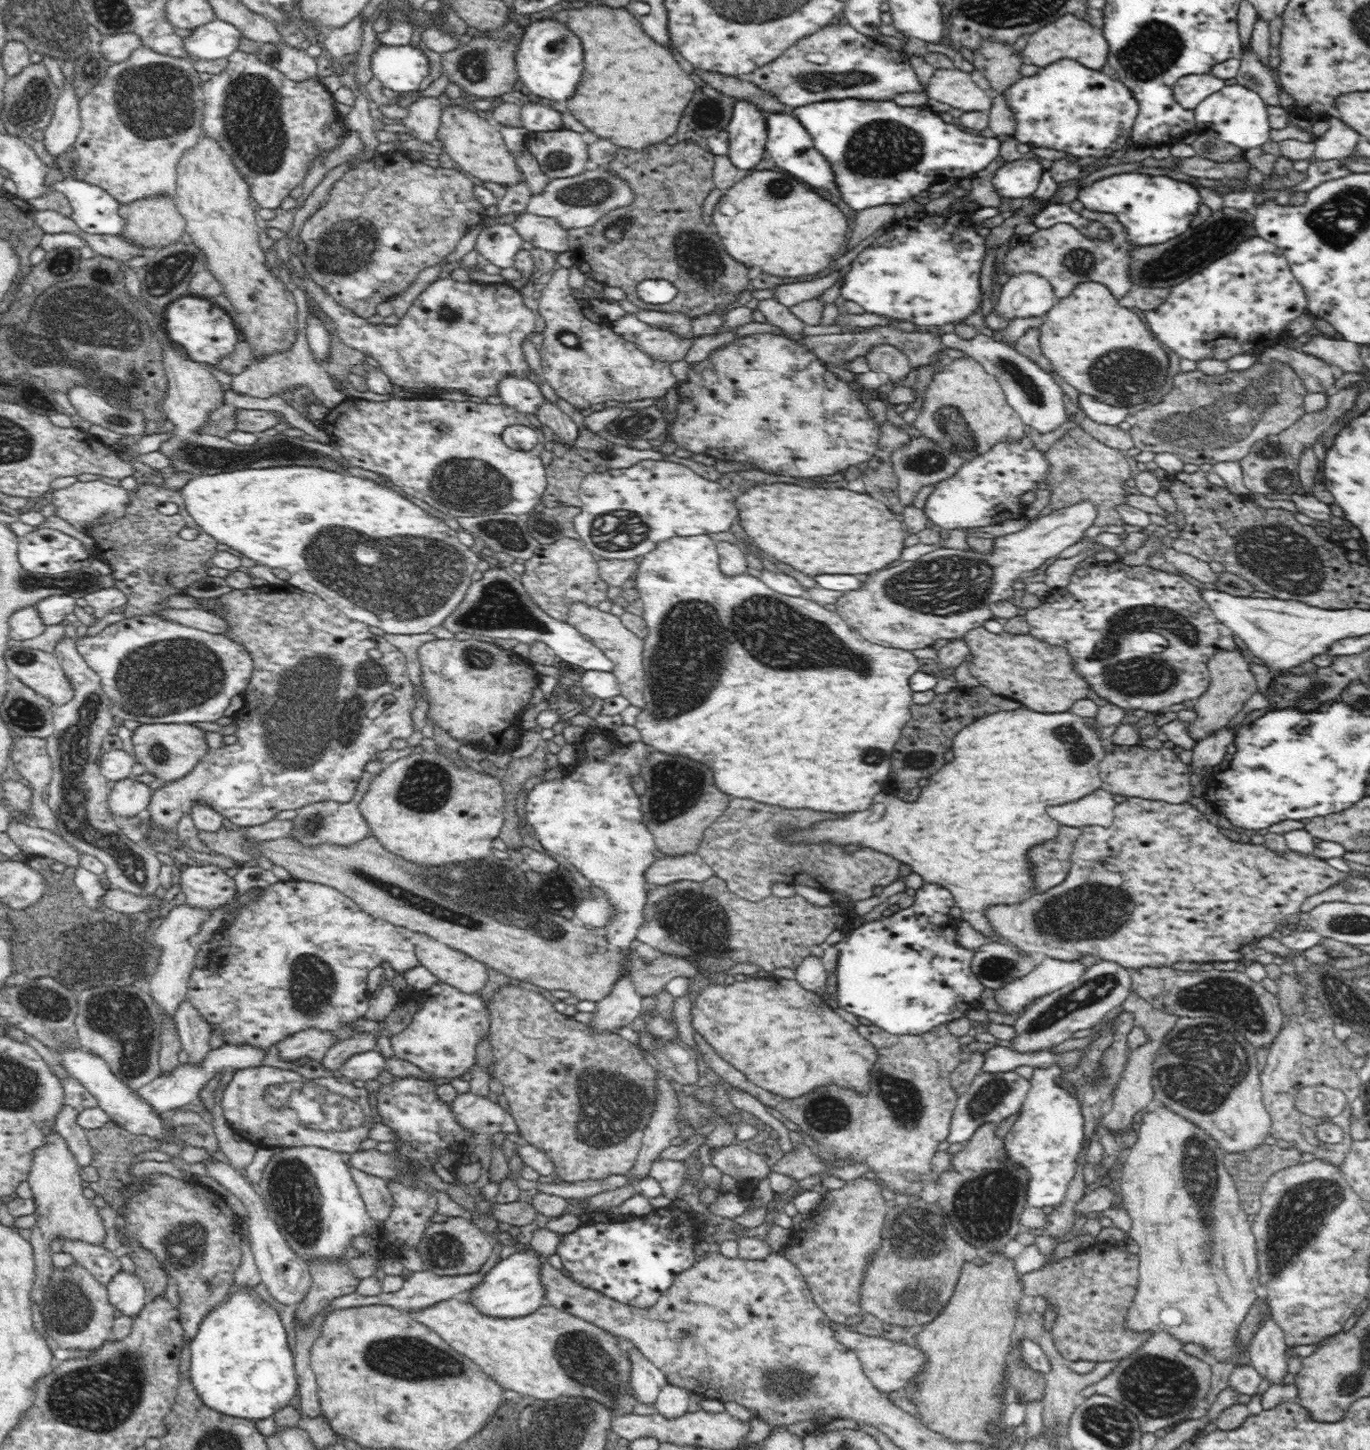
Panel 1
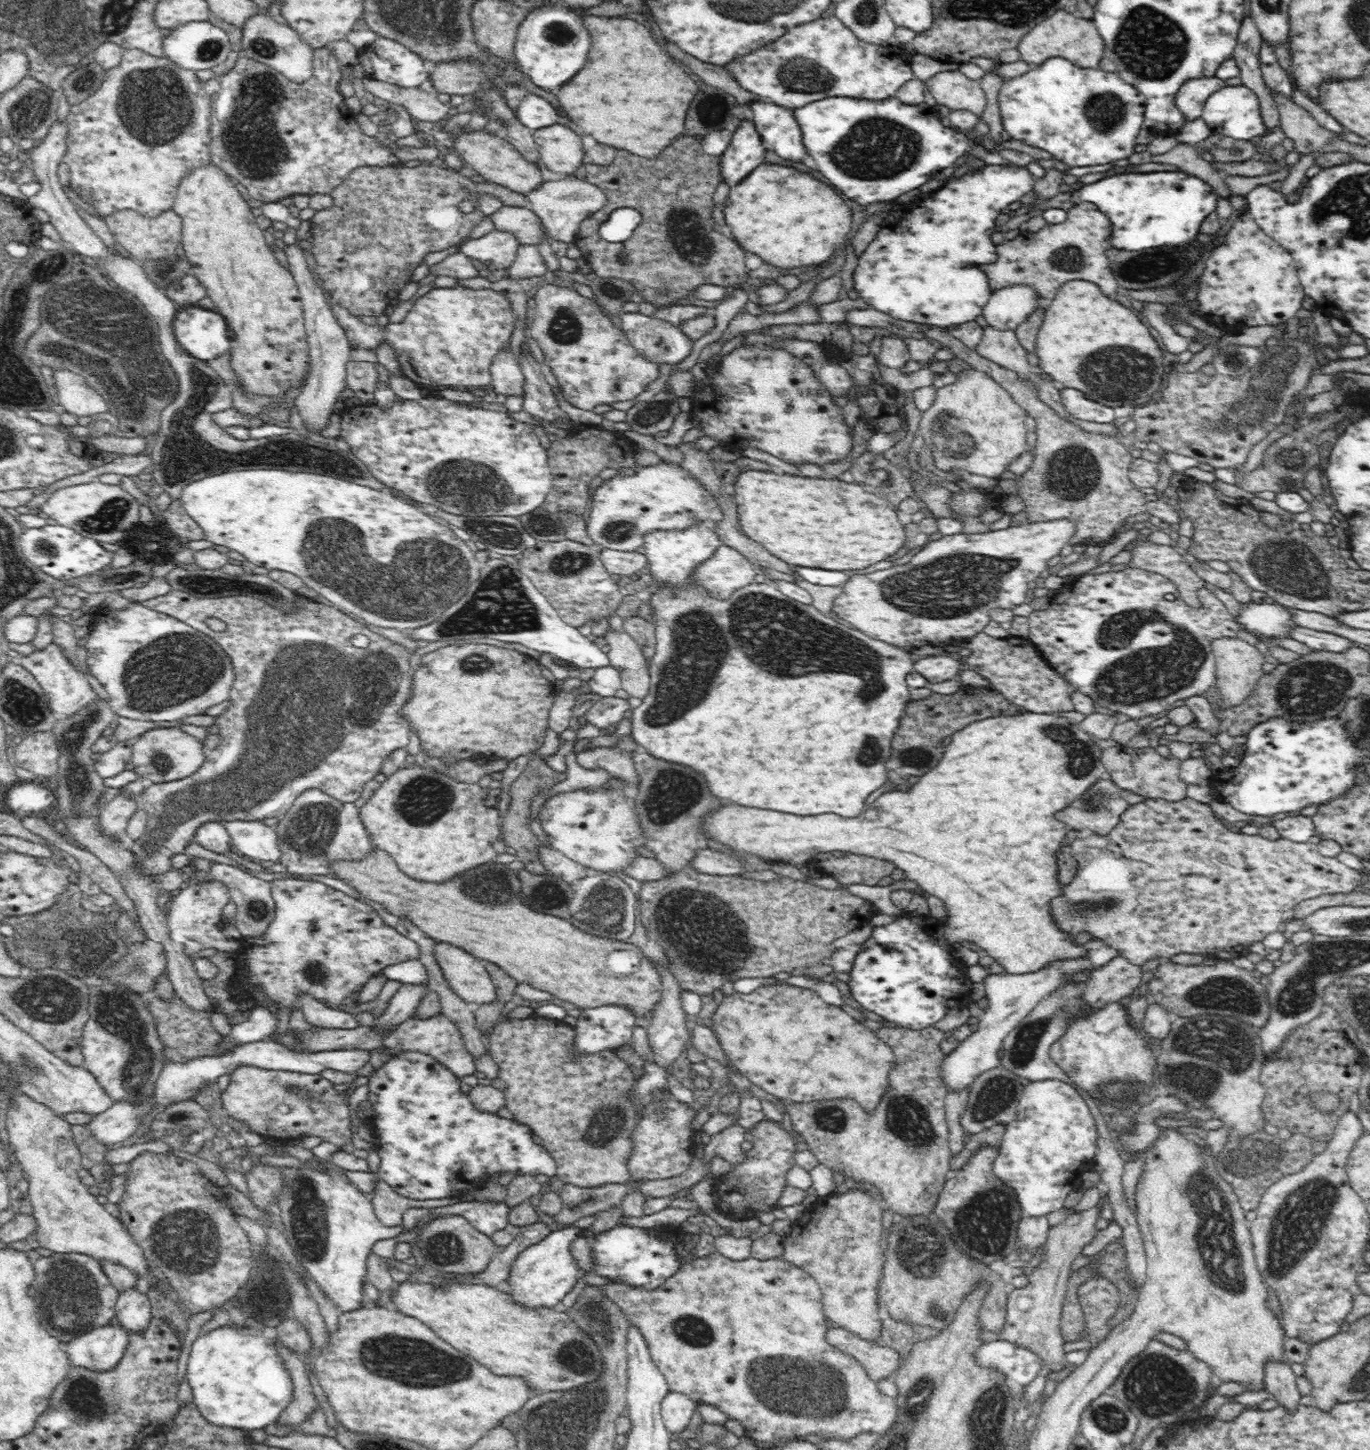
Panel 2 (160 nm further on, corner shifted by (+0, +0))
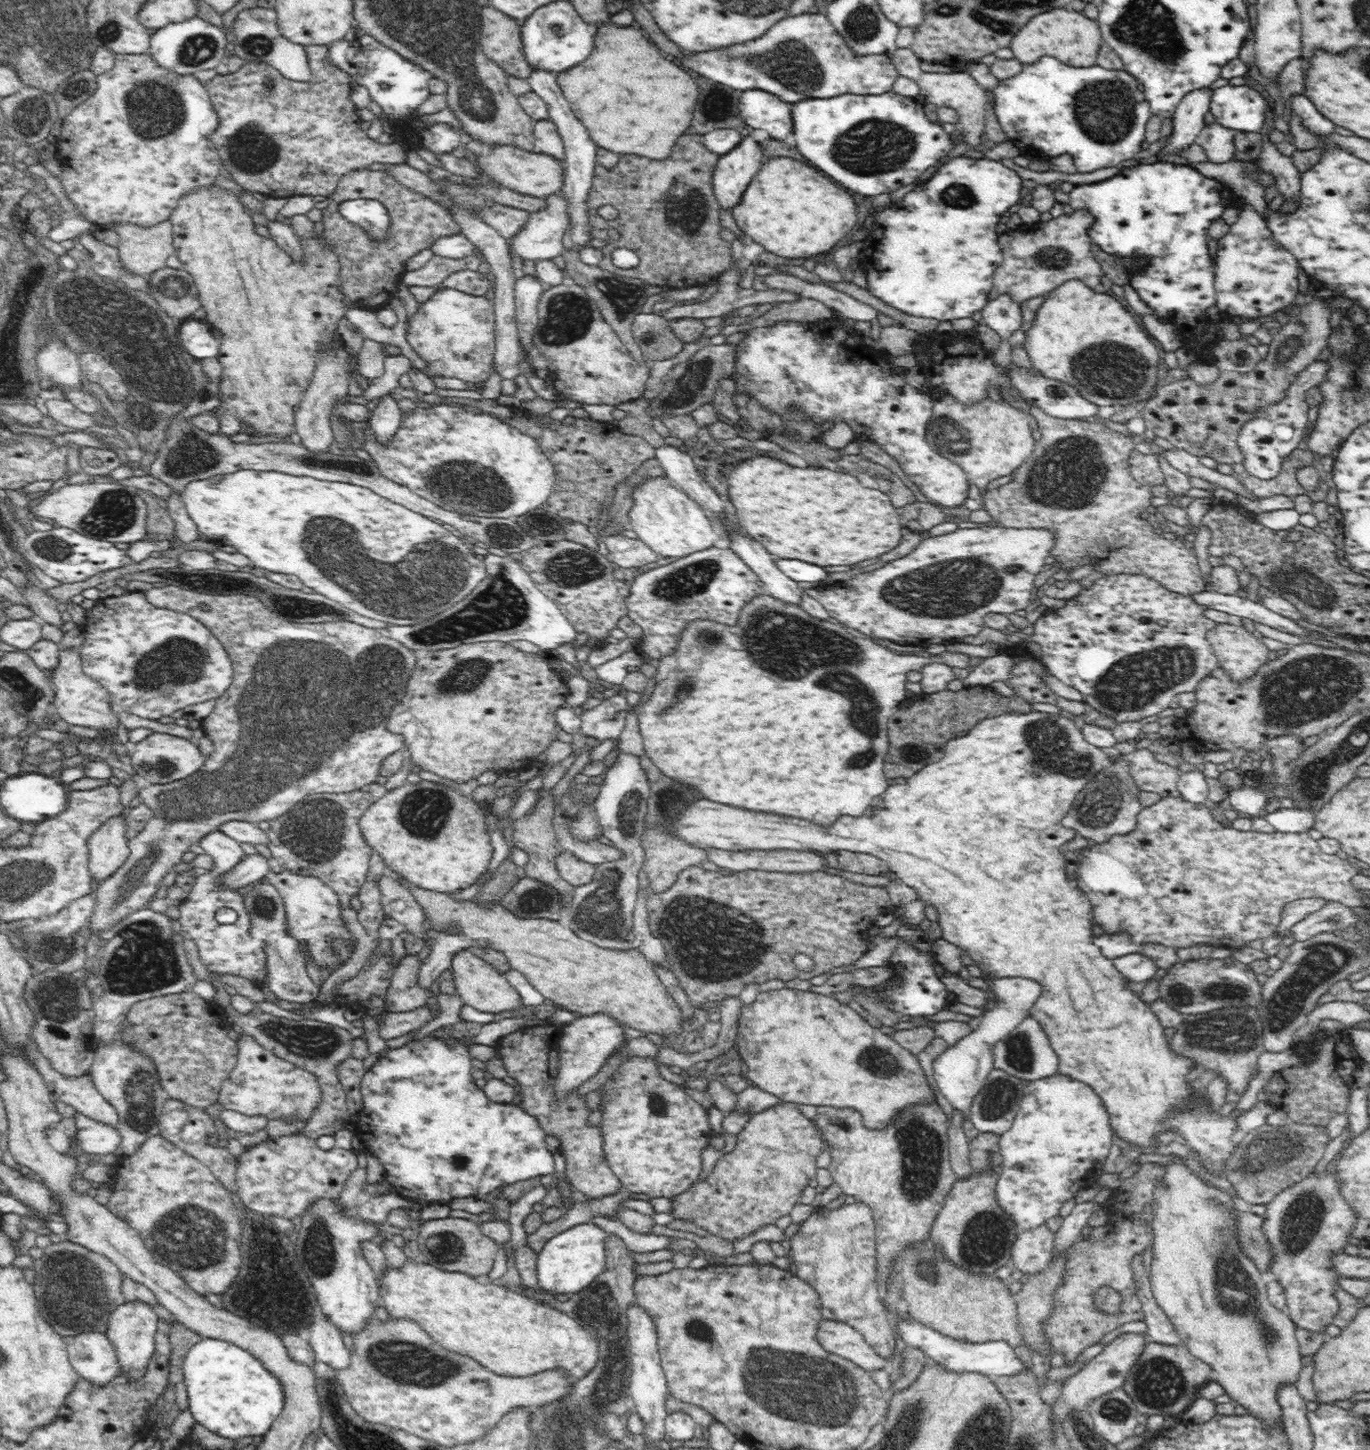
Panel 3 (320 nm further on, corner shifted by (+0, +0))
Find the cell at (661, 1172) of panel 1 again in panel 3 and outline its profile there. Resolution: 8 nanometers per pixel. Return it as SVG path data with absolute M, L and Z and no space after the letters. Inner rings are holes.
M660 1046L658 1047L657 1057L652 1059L652 1057L640 1057L640 1056L630 1056L623 1060L617 1067L616 1071L613 1073L611 1078L601 1086L601 1104L604 1104L605 1109L602 1110L601 1125L603 1144L603 1154L605 1160L608 1162L608 1167L614 1172L619 1178L622 1184L622 1188L645 1198L668 1198L673 1199L678 1194L685 1192L693 1184L695 1180L702 1173L702 1152L709 1145L709 1140L713 1136L711 1127L708 1122L708 1115L704 1106L700 1105L698 1102L694 1101L684 1090L676 1084L672 1084L670 1081L664 1079L660 1075L658 1066L660 1064L665 1064L666 1066L676 1065L682 1069L688 1068L688 1060L686 1060L686 1053L680 1053L679 1051L672 1049L672 1047Z

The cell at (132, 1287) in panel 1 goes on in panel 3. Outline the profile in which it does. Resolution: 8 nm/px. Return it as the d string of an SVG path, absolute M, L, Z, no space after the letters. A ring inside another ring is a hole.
M139 1300L125 1301L109 1314L105 1335L116 1351L120 1365L119 1374L125 1374L132 1379L142 1378L146 1374L146 1366L154 1354L154 1334L159 1319L152 1306Z

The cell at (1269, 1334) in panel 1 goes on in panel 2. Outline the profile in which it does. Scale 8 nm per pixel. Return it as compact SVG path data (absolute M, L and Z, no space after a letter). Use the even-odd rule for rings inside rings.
M1287 1359L1266 1362L1264 1366L1265 1389L1274 1396L1284 1409L1294 1412L1300 1405L1301 1394L1297 1387L1297 1376Z

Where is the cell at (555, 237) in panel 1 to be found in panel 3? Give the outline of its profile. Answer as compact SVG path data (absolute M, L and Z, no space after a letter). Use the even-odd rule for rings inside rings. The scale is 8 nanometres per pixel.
M495 204L494 206L484 206L480 210L482 221L496 230L507 241L518 235L518 232L526 226L530 214L526 210L511 208L510 206Z

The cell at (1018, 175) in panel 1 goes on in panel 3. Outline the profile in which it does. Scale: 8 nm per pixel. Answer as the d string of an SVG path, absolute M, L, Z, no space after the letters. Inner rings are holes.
M954 156L954 158L947 159L942 164L939 164L938 171L928 182L924 182L924 184L916 186L912 192L908 192L902 202L896 202L892 208L882 210L876 214L873 235L877 241L870 250L866 250L861 255L861 260L864 264L876 266L876 270L865 272L866 279L868 279L868 291L876 295L876 298L880 298L885 304L890 304L890 306L901 312L906 312L906 314L911 316L934 318L948 324L954 318L968 318L980 313L989 302L988 295L993 288L994 272L1002 264L1002 249L998 243L999 236L996 234L996 227L1000 222L999 218L1002 216L1002 213L1008 211L1012 206L1019 204L1021 200L1020 192L1024 184L1026 183L1020 176L1017 176L1016 172L1003 166L1000 161L996 162L986 157L968 158L966 156Z

